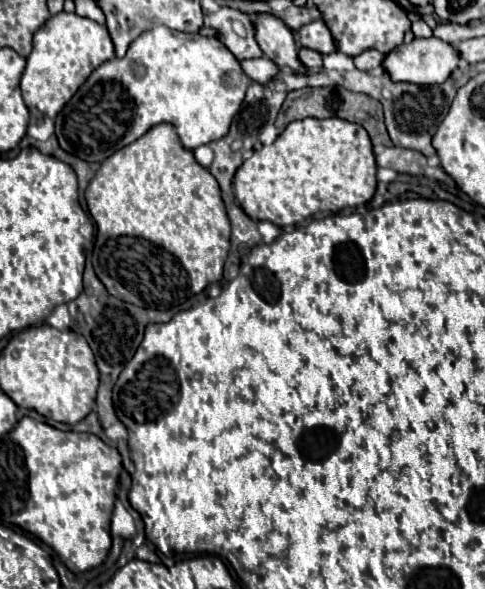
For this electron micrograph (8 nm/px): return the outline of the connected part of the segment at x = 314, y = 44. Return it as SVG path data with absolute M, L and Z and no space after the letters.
M315 20L315 22L309 22L307 26L301 26L297 30L297 40L303 48L309 48L309 50L315 50L315 52L321 52L321 54L335 52L331 32L323 24L323 20Z

